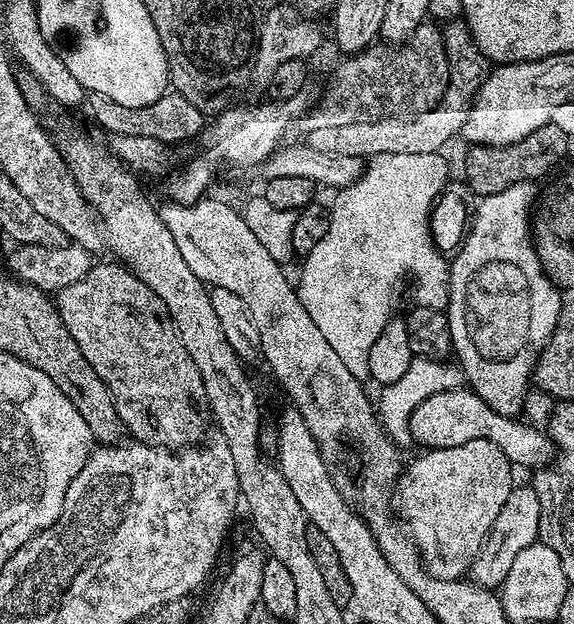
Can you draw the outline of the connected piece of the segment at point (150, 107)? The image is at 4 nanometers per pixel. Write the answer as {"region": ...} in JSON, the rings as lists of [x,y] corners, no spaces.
{"region":[[[95,91],[89,92],[84,104],[87,111],[110,135],[127,135],[128,137],[152,137],[167,145],[182,143],[185,139],[197,140],[204,131],[204,116],[188,97],[177,93],[159,95],[156,101],[141,107],[125,107]]]}

